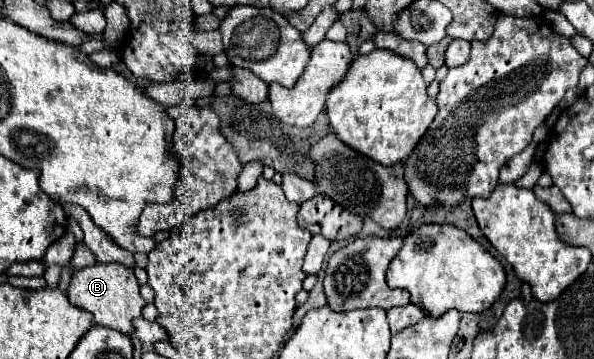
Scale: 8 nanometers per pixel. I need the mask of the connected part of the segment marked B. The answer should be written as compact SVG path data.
M111 262L111 264L93 264L87 268L79 268L73 272L71 286L67 290L69 302L89 310L93 314L93 322L99 326L107 326L113 330L119 330L123 334L131 334L133 318L141 316L141 310L145 306L145 300L139 294L139 282L131 268Z

